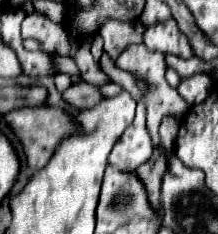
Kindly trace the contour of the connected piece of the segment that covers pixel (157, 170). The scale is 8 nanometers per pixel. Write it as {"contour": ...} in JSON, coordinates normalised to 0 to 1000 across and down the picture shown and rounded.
{"contour":[[[720,637],[702,645],[702,671],[628,722],[628,756],[638,756],[638,774],[656,782],[656,799],[665,799],[665,816],[674,816],[683,876],[693,876],[702,893],[729,885],[729,799],[739,799],[748,731],[757,731],[748,662],[739,662]]]}

